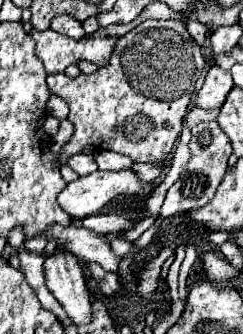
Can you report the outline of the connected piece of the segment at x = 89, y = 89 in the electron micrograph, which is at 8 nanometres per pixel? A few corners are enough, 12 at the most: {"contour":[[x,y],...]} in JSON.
{"contour":[[146,19],[108,65],[48,77],[86,145],[164,163],[206,61]]}

